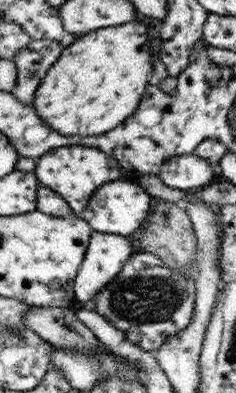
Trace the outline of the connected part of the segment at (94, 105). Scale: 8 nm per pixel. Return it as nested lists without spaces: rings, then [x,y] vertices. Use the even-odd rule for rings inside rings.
[[[131,20],[119,26],[87,32],[77,35],[73,44],[63,48],[59,58],[41,79],[32,106],[37,110],[37,116],[60,136],[100,136],[105,131],[120,126],[129,115],[135,114],[144,98],[143,90],[145,82],[149,80],[149,72],[151,52],[147,26],[143,26],[143,23]]]

